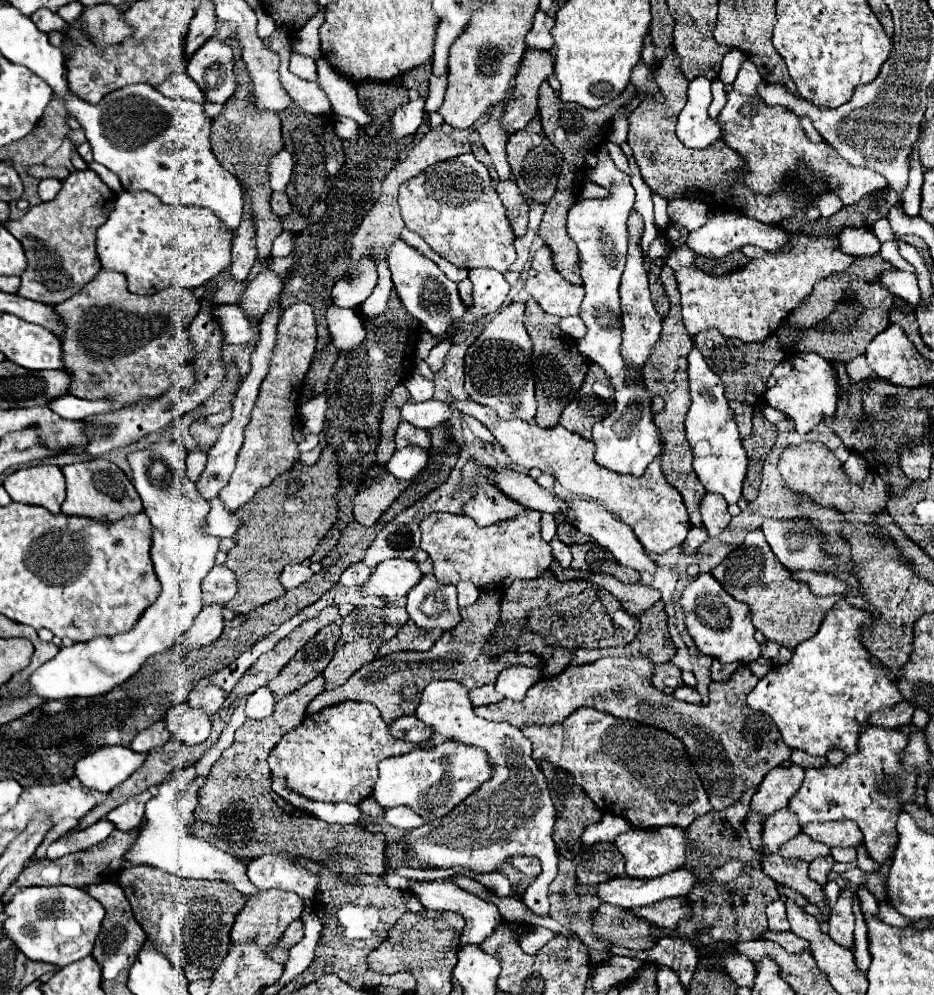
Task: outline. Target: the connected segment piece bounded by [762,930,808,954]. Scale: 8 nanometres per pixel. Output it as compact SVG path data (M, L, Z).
M766 930L762 934L764 940L772 940L772 942L778 942L786 952L804 952L808 950L808 942L804 942L804 938L796 936L794 932L772 932L772 930Z

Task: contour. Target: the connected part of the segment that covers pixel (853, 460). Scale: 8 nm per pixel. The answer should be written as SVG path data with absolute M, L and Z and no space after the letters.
M850 456L844 464L842 464L842 472L846 472L846 476L854 482L864 482L864 478L868 476L868 466L864 466L864 460L860 456Z

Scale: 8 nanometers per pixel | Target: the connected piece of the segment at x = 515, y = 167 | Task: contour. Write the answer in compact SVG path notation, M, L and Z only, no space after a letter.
M534 116L528 122L526 128L510 134L506 148L508 148L508 162L512 166L512 178L516 180L518 188L522 190L526 200L548 202L552 198L552 194L556 192L558 170L560 170L560 164L562 164L562 154L560 154L558 148L552 146L548 136L542 132L540 118Z

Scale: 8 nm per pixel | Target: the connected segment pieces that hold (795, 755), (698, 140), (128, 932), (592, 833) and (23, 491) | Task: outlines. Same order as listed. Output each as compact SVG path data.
M792 749L791 762L801 766L804 769L820 768L827 763L826 757L814 757L806 754L802 750Z
M704 76L694 78L688 88L688 102L678 114L676 136L688 148L706 148L722 136L720 122L708 114L712 102L710 84L712 80Z
M100 882L100 884L94 884L94 886L88 886L86 892L96 898L104 908L106 908L106 916L104 916L104 926L100 930L100 938L96 940L96 946L94 946L94 952L92 956L102 962L106 958L108 952L126 952L128 958L130 958L130 964L136 960L138 956L138 950L142 948L142 942L146 940L146 934L144 930L140 928L140 924L136 922L134 914L132 914L132 908L130 908L130 902L126 900L124 896L124 890L116 884L116 882Z
M602 814L602 818L596 824L590 824L582 830L580 842L586 848L596 842L614 842L618 834L628 832L628 830L632 830L632 826L626 818L616 816L616 814Z
M34 466L8 474L4 488L14 502L42 506L52 514L60 512L66 498L64 474L58 466Z

